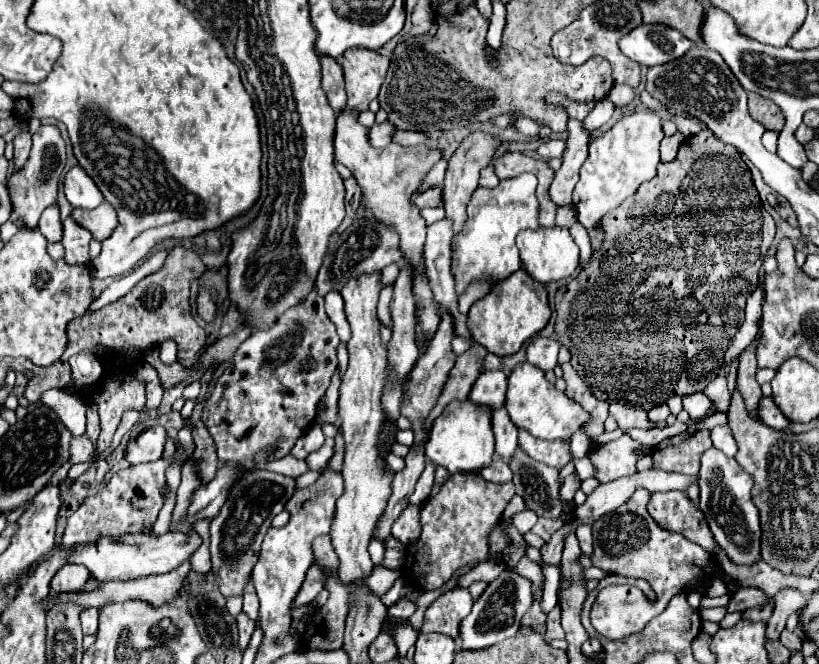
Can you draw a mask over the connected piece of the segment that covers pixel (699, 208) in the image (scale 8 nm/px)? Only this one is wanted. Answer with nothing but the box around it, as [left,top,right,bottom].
[556,129,776,411]

